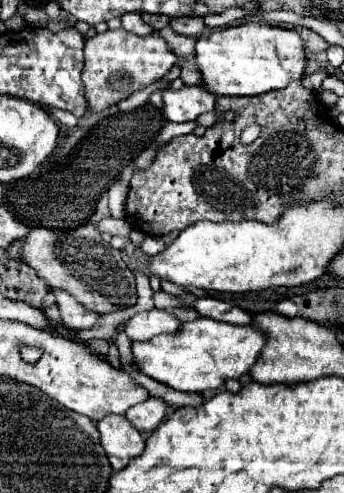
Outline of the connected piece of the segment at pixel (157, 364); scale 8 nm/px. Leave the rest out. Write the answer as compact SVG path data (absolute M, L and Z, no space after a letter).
M200 317L182 325L176 333L158 335L152 341L134 341L134 363L152 379L186 393L202 393L222 387L228 379L240 379L258 361L266 345L266 333L252 325L228 325Z

